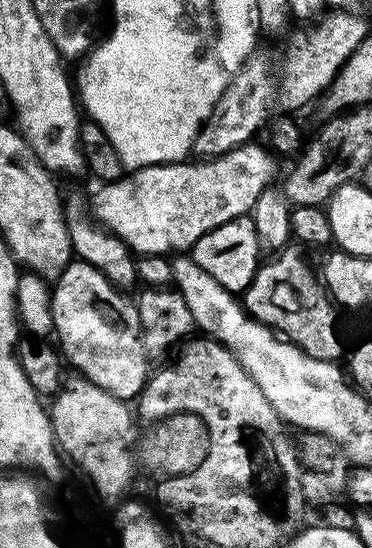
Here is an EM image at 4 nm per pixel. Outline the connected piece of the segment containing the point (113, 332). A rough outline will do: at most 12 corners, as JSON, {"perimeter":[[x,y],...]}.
{"perimeter":[[73,259],[52,289],[67,364],[128,403],[150,376],[140,311]]}

